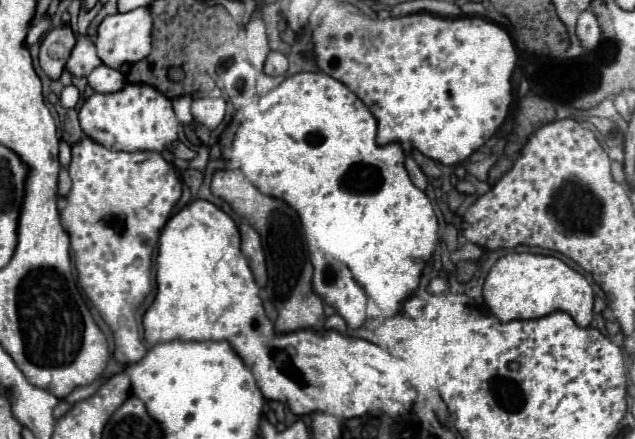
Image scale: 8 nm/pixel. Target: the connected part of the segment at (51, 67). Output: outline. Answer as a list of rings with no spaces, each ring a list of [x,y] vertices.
[[[69,26],[53,28],[45,34],[39,46],[39,66],[49,78],[59,78],[65,62],[75,46],[75,34]]]

